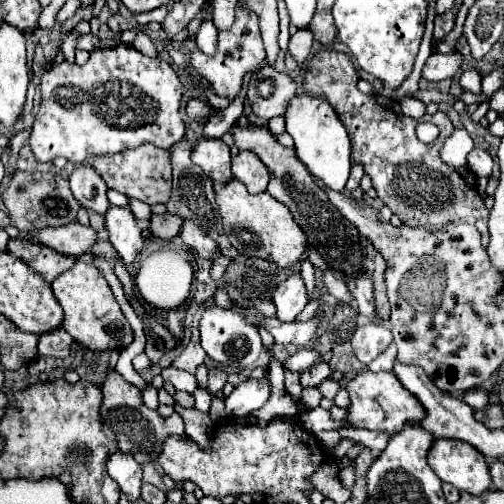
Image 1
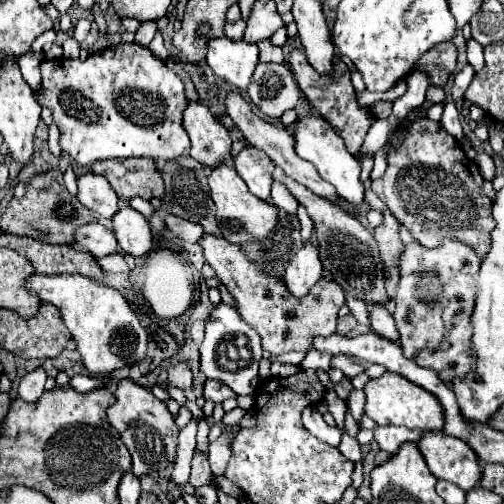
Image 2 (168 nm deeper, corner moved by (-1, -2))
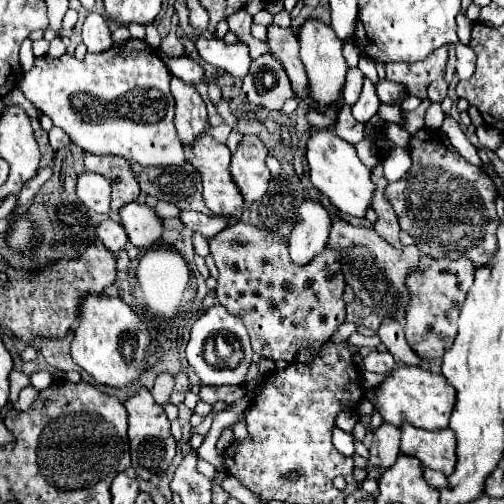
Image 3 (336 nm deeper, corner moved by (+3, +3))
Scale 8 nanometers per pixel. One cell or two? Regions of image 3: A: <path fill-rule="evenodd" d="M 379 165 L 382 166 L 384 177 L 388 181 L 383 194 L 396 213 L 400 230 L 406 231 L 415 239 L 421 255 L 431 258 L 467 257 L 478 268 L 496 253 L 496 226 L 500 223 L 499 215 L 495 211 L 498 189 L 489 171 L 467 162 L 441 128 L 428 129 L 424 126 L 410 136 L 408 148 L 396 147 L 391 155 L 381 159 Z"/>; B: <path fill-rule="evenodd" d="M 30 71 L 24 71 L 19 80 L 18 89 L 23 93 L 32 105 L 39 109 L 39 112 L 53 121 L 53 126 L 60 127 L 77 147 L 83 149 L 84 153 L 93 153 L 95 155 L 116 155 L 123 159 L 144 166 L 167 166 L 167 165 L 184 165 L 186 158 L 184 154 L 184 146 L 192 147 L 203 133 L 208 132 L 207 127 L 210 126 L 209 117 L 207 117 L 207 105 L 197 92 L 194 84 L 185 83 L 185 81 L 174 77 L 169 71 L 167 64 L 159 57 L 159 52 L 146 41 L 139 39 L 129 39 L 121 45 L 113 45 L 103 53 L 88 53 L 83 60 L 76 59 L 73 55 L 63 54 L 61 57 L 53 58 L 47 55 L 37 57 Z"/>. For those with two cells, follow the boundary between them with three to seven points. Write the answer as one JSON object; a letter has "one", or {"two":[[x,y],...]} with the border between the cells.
{"A":{"two":[[408,148],[407,151],[411,160],[410,166],[401,178],[388,182]]},"B":{"two":[[173,76],[169,84],[174,100],[173,124],[178,139],[183,146]]}}

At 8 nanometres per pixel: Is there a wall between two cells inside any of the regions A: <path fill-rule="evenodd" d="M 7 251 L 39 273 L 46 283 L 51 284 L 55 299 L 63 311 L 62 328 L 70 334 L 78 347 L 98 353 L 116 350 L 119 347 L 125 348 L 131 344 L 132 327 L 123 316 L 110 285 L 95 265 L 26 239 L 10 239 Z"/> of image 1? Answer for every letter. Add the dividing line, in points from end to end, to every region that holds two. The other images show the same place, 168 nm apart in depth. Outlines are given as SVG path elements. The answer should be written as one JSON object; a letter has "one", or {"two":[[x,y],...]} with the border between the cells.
{"A":{"two":[[77,258],[73,264],[62,271],[51,283]]}}

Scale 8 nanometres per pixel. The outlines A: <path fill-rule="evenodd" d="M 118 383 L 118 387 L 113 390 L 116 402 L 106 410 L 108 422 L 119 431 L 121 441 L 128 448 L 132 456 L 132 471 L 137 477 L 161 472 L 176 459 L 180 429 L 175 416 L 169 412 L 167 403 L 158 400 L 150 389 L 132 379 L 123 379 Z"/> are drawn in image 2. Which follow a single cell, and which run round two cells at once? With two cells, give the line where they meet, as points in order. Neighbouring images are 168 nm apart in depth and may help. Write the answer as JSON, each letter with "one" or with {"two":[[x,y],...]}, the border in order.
{"A":"one"}

